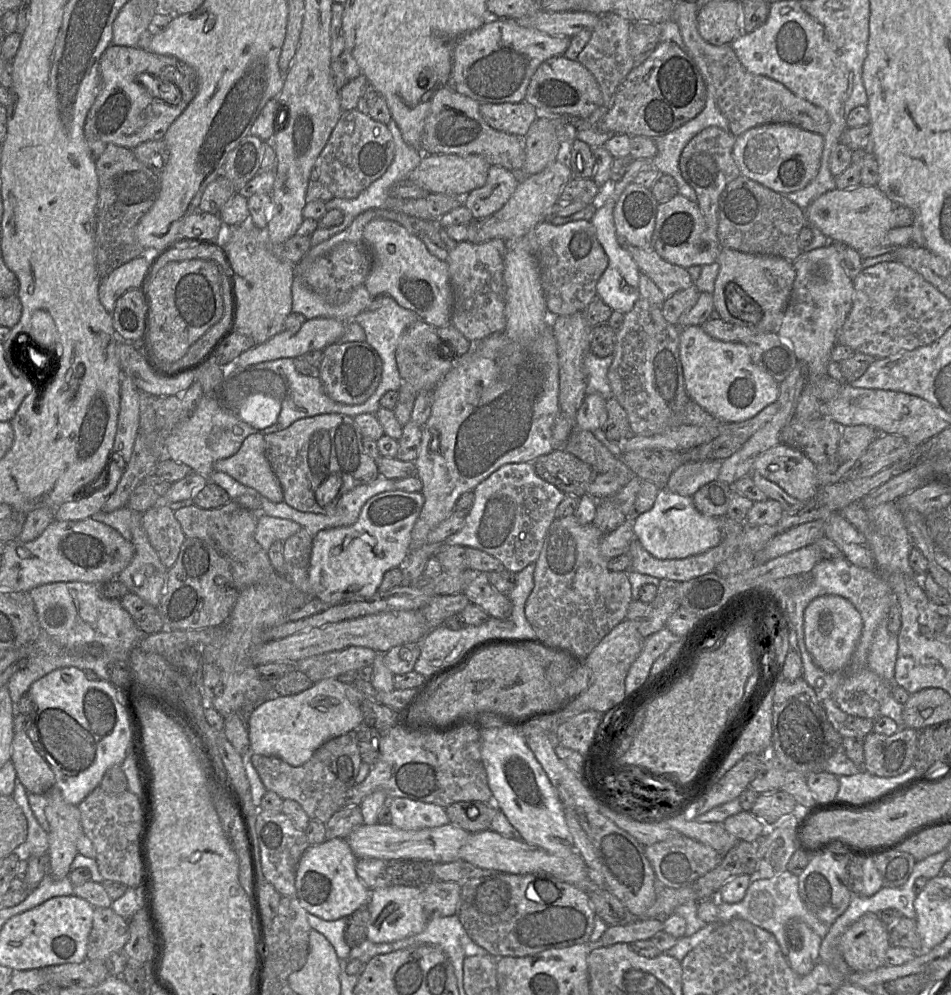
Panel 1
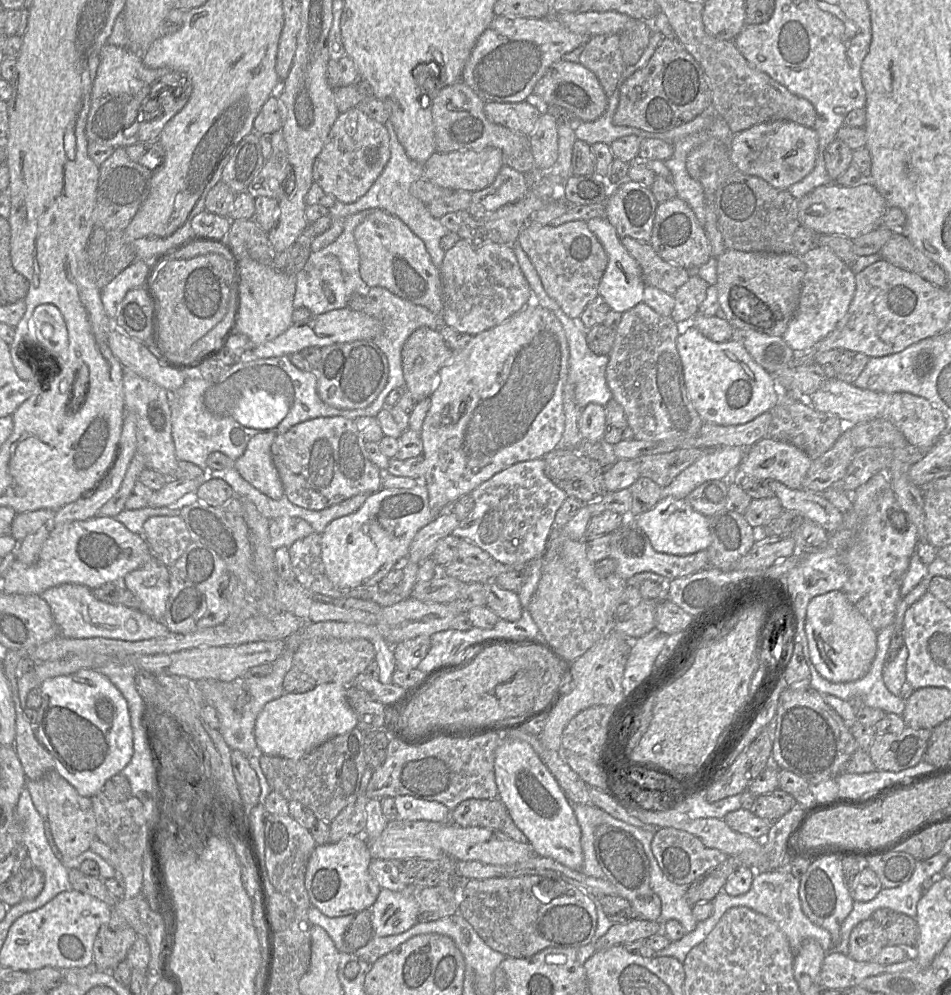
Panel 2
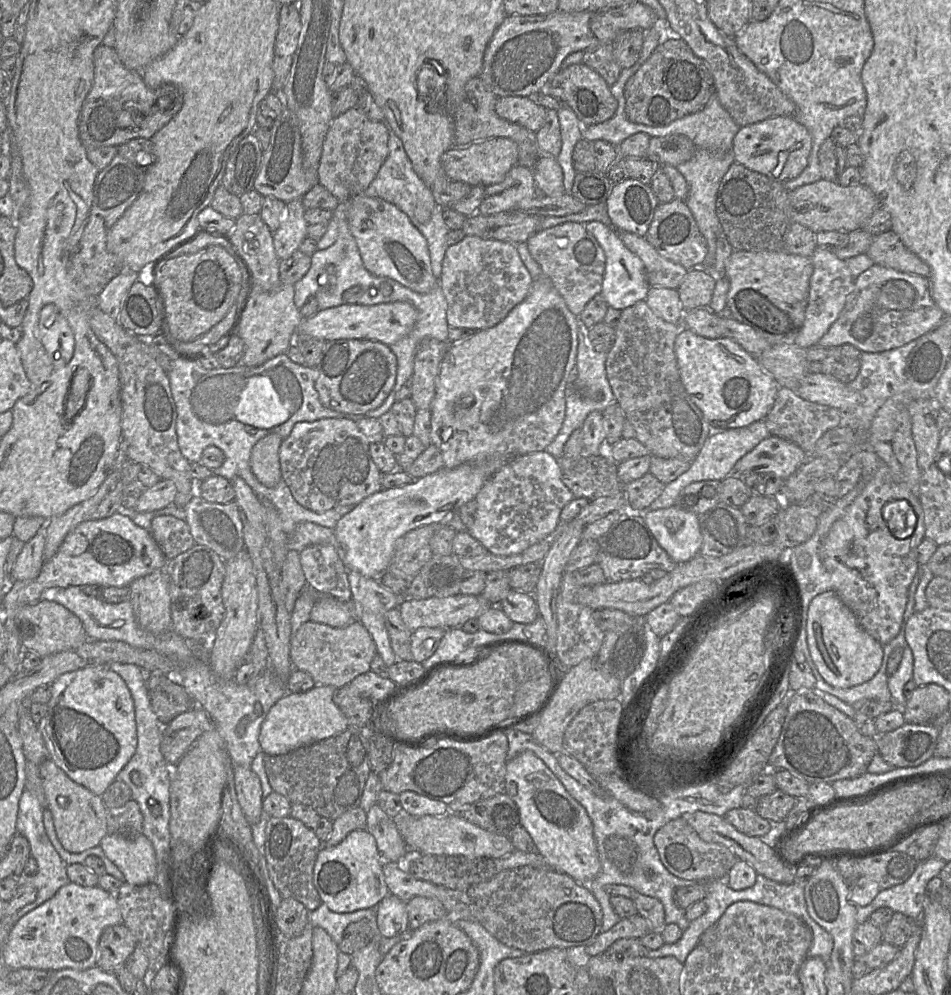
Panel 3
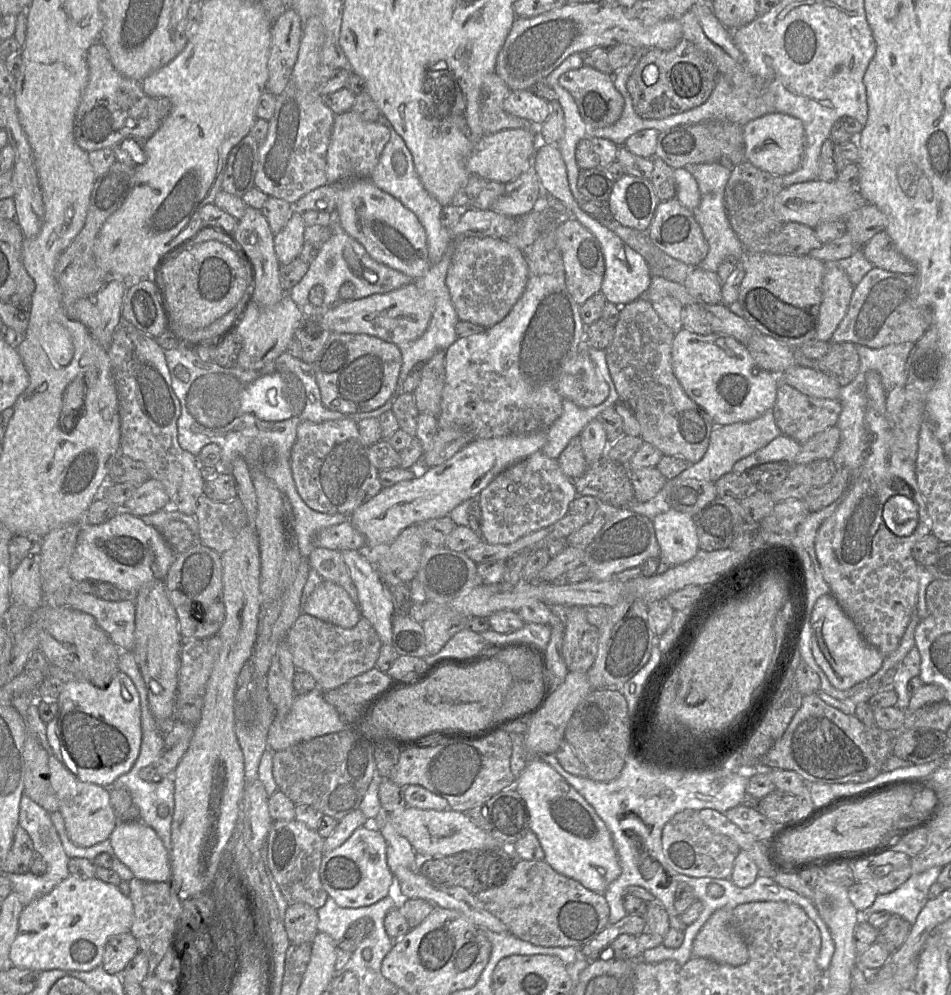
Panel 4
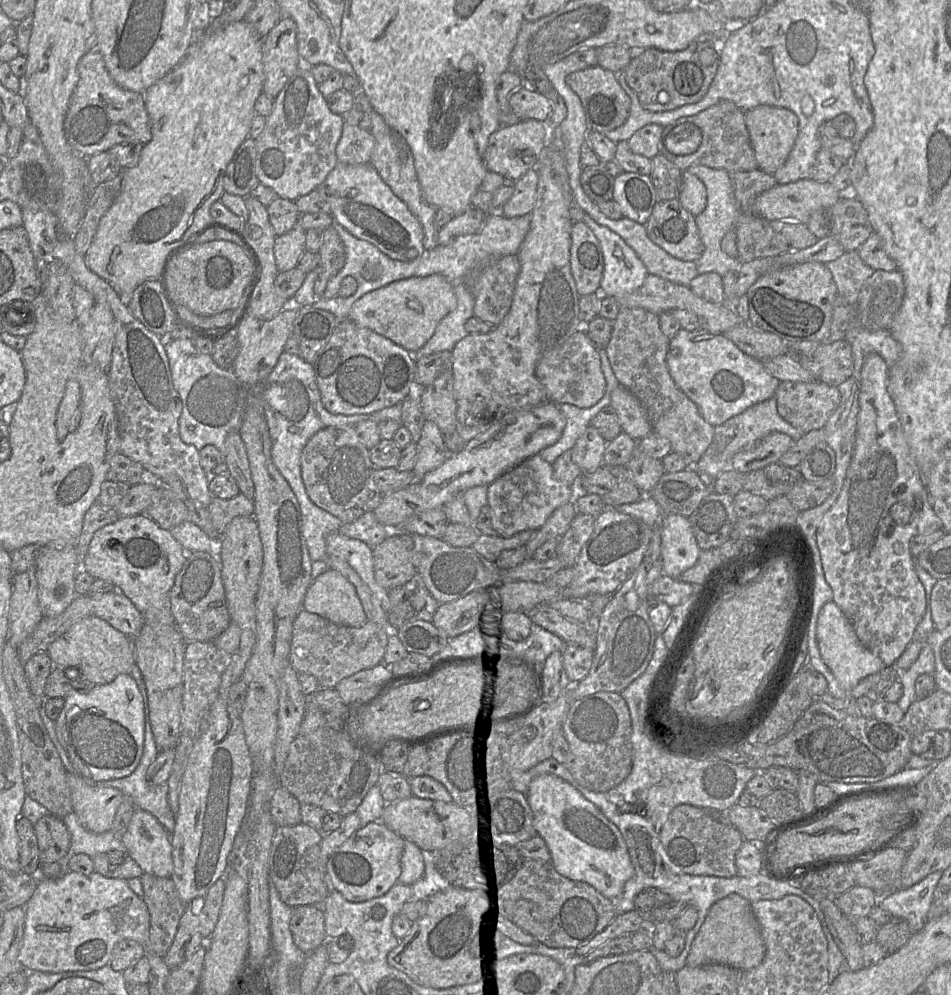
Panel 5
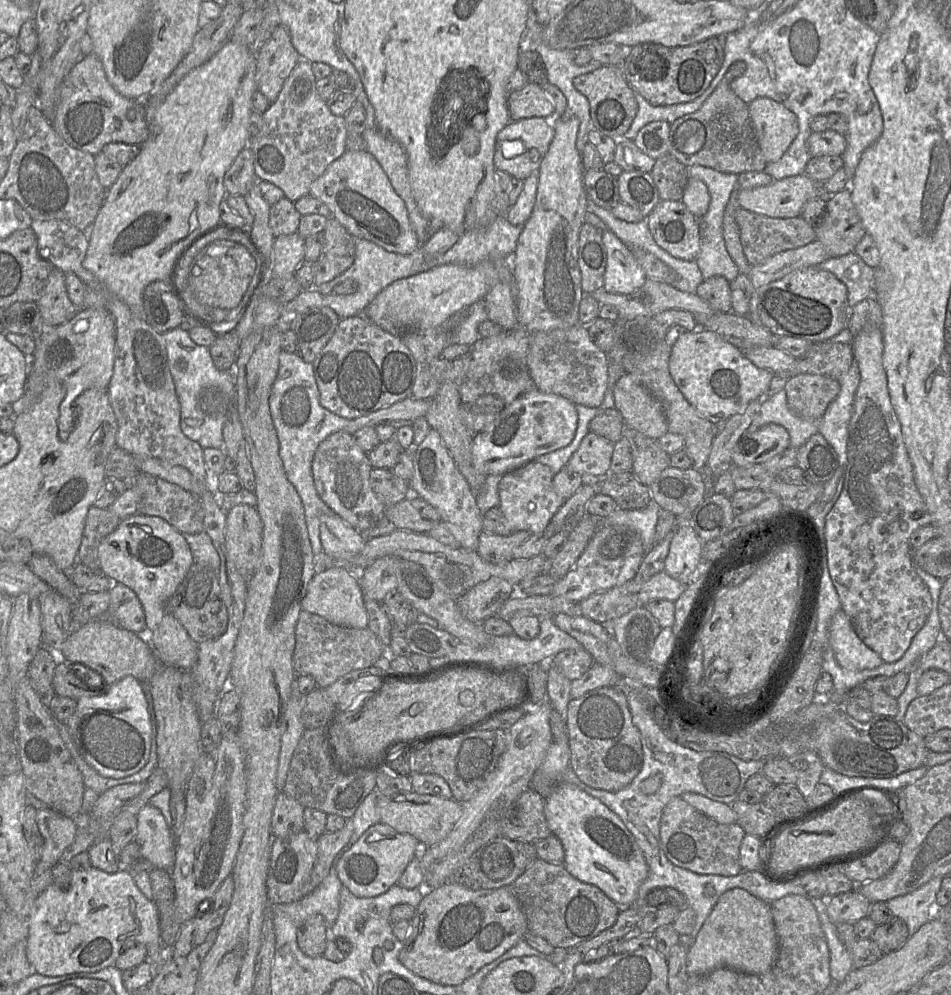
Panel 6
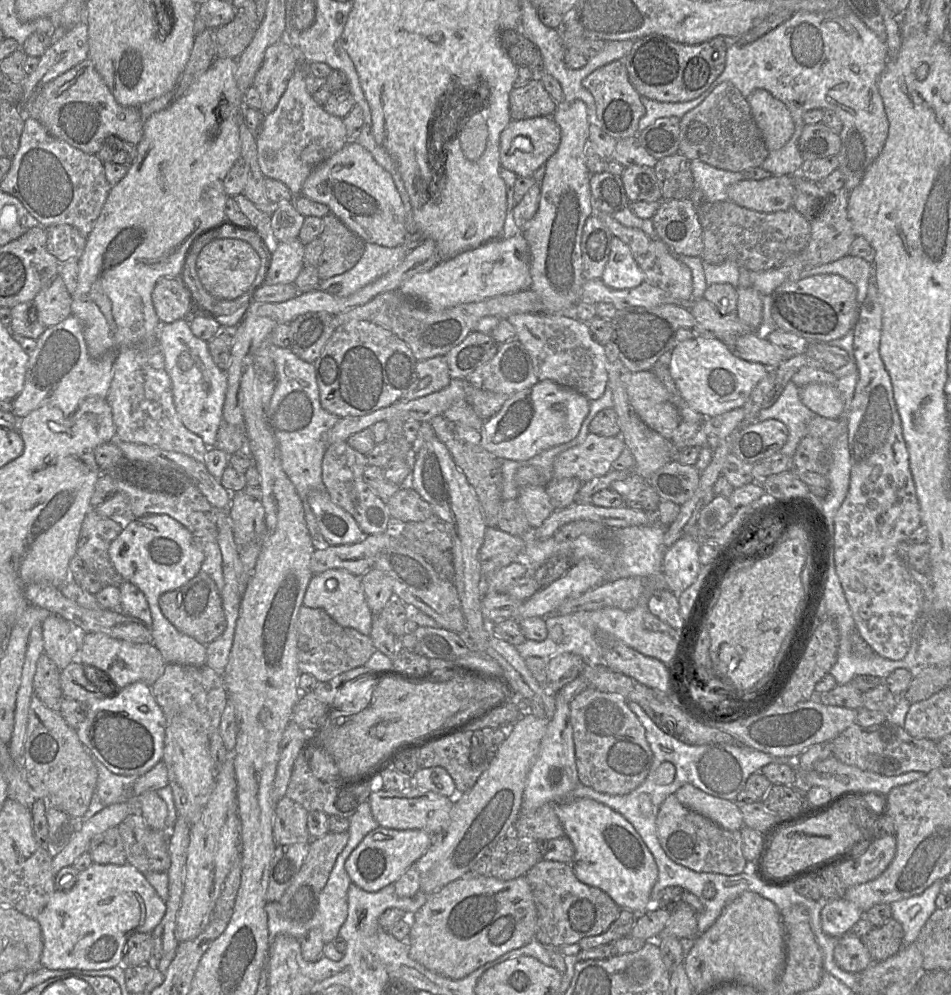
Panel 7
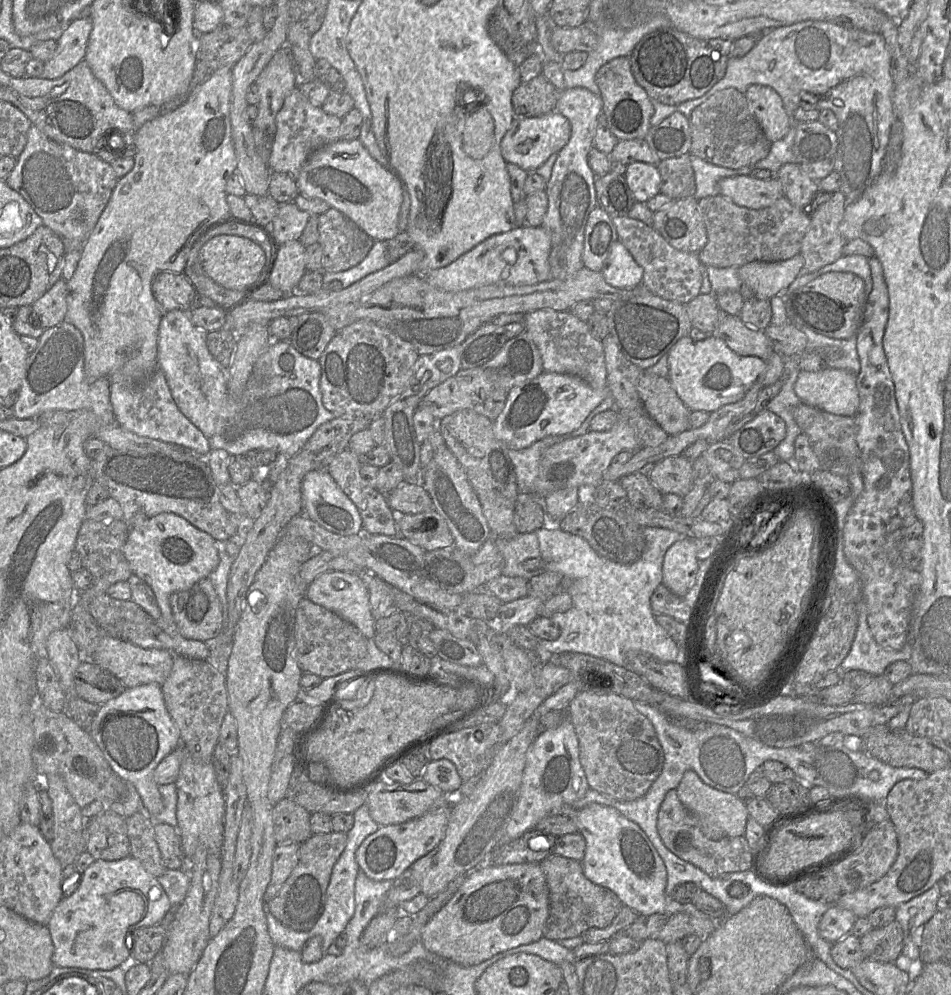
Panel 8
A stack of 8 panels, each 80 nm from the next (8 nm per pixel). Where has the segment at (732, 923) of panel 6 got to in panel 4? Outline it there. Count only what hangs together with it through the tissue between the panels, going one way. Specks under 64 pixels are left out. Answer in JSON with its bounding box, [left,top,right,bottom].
[692,910,749,967]

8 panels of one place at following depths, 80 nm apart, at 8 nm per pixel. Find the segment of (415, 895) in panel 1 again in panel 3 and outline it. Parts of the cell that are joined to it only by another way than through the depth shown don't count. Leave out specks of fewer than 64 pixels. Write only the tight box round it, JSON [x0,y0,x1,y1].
[377,894,409,937]

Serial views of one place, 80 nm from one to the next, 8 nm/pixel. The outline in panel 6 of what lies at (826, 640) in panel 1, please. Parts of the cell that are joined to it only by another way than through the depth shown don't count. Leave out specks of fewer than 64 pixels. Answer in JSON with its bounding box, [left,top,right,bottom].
[828,609,883,671]

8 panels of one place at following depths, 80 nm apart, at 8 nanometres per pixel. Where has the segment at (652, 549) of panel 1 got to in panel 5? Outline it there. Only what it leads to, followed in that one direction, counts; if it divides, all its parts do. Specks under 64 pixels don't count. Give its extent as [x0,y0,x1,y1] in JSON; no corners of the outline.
[660,514,700,578]

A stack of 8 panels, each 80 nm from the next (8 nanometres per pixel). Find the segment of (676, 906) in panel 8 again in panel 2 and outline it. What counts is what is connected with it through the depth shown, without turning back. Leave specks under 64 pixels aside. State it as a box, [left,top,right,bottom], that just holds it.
[494,738,581,871]

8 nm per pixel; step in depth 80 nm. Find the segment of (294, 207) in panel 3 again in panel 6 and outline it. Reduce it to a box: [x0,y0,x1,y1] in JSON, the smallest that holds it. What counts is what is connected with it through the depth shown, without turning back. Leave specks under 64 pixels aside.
[273,232,305,276]

